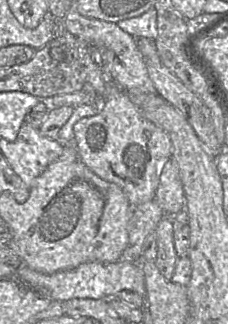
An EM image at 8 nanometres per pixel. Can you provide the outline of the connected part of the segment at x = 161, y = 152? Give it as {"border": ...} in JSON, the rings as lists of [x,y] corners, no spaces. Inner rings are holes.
{"border":[[[113,80],[106,83],[105,99],[98,114],[78,120],[73,126],[74,146],[81,161],[101,179],[118,185],[132,207],[155,198],[160,168],[172,156],[167,133],[145,119],[125,90]]]}

